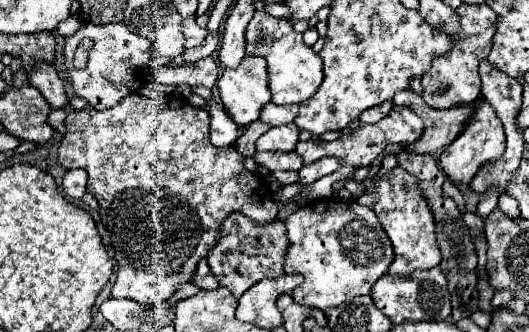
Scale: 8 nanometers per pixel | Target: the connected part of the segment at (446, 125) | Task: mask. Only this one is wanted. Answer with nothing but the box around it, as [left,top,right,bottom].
[392,90,472,154]

